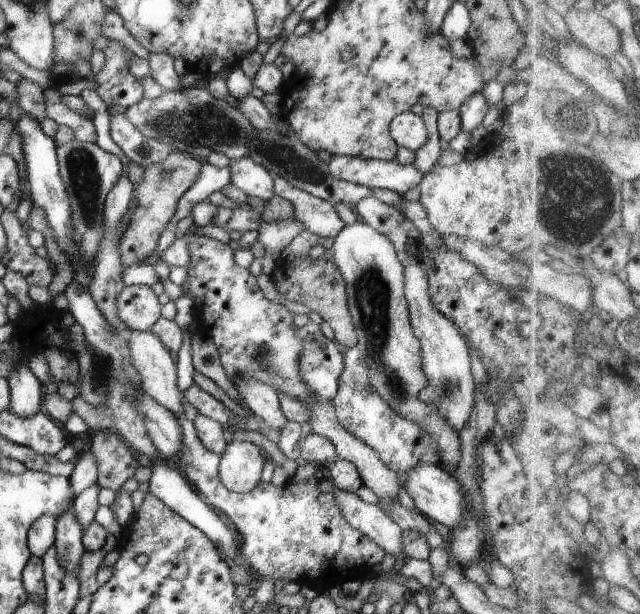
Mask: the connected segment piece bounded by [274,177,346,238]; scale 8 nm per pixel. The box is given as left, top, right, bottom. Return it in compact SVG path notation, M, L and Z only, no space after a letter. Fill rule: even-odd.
M280 177L275 178L274 194L293 204L295 216L306 231L319 237L334 238L346 226L332 203L290 186Z

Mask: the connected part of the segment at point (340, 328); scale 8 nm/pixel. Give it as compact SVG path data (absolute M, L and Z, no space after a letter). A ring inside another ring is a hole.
M326 249L324 254L316 259L306 256L298 257L292 262L280 261L270 276L284 298L304 304L330 324L338 346L343 350L356 346L357 334L348 308L346 281L336 266L330 249Z

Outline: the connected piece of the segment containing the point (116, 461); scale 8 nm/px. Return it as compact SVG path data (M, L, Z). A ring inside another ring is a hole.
M114 430L96 431L88 447L97 458L97 483L102 489L119 491L139 467L138 453Z

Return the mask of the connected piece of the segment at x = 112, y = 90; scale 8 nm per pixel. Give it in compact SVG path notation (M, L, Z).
M111 41L104 53L104 68L94 75L94 81L100 84L95 91L108 106L120 104L128 108L136 104L144 93L142 83L129 71L128 61L134 54L118 41Z

